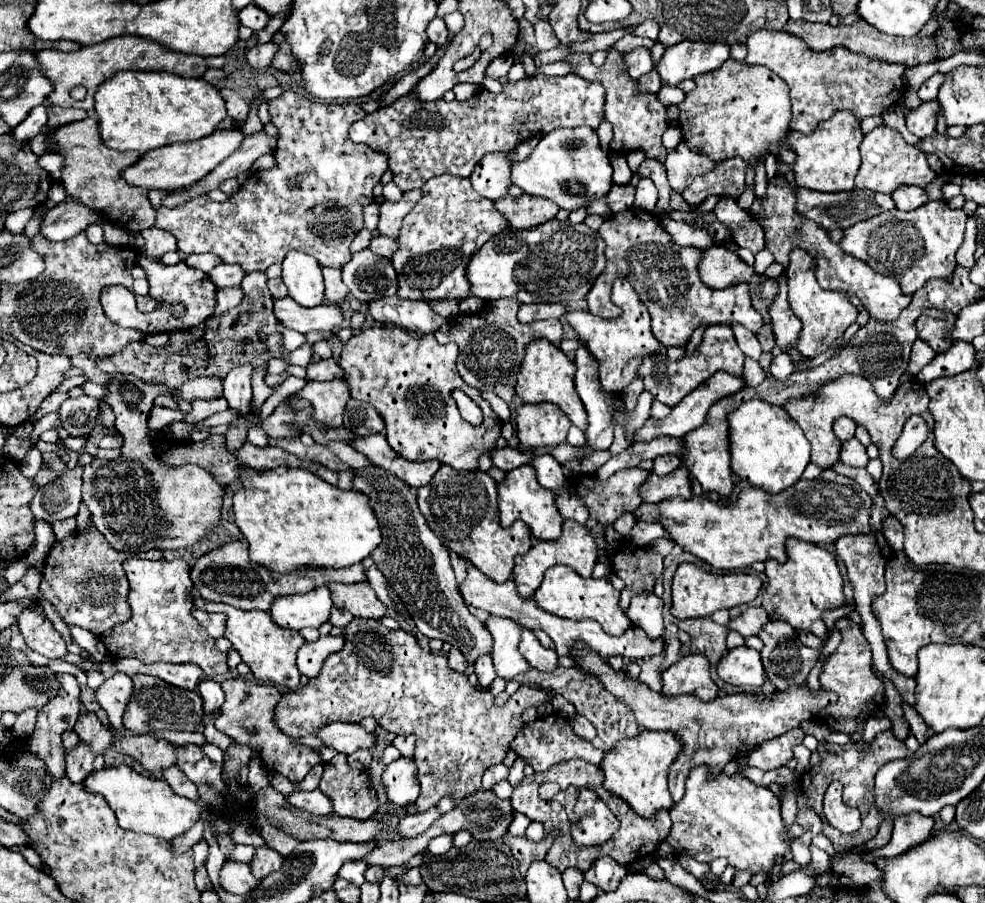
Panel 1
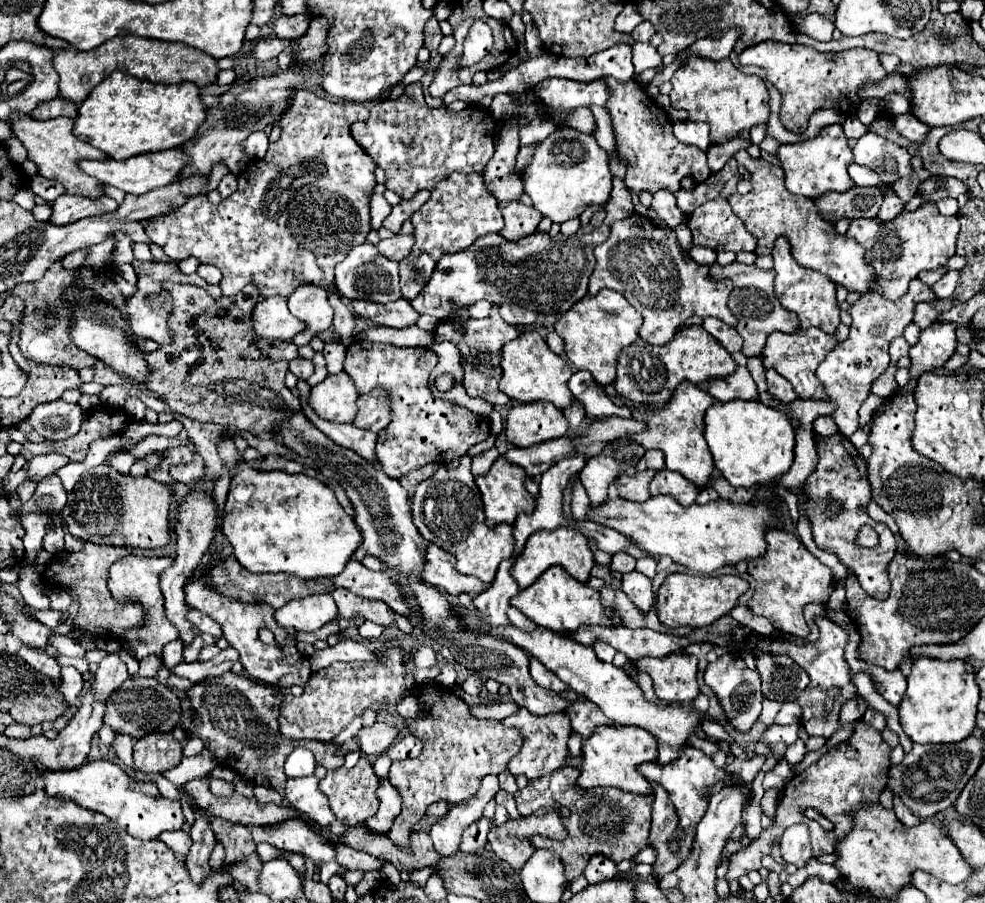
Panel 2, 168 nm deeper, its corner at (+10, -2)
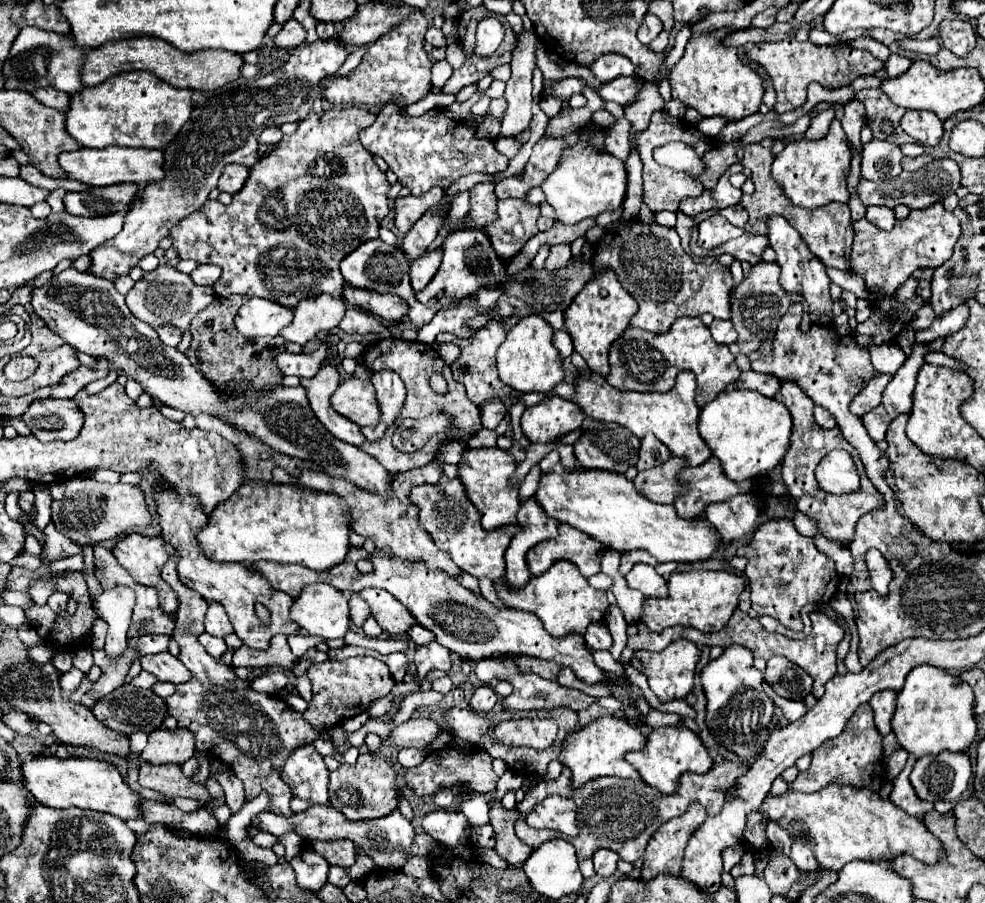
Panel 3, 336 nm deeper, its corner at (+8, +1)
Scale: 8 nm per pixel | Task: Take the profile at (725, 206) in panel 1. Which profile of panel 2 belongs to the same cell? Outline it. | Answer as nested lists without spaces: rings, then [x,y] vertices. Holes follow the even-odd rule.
[[[721,197],[697,207],[689,219],[693,243],[725,251],[755,251],[755,239],[745,231],[729,203]]]

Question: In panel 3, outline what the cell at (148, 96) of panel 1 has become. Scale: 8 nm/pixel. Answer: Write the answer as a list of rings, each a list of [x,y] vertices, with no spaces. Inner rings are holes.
[[[123,72],[123,74],[119,74],[119,76],[111,76],[109,80],[105,80],[103,84],[99,84],[99,86],[95,86],[95,88],[81,88],[79,92],[75,92],[73,96],[71,96],[71,104],[69,104],[69,110],[67,110],[67,114],[65,114],[65,130],[81,144],[81,146],[85,146],[85,148],[107,148],[107,146],[111,146],[111,144],[115,144],[115,146],[129,146],[129,148],[159,148],[159,150],[163,150],[171,140],[173,140],[173,136],[179,132],[179,128],[189,120],[189,116],[191,116],[191,110],[193,110],[193,102],[191,102],[191,90],[177,90],[177,88],[173,88],[173,86],[169,86],[169,84],[165,84],[163,80],[159,80],[155,74],[151,74],[151,72]]]

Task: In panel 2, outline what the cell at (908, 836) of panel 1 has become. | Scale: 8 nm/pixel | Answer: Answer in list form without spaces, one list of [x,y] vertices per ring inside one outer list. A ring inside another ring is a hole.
[[[895,797],[893,799],[893,803],[895,803],[895,807],[893,807],[893,811],[895,811],[895,815],[897,815],[897,819],[903,823],[903,825],[909,825],[909,827],[915,827],[915,825],[919,825],[921,823],[921,819],[917,817],[917,815],[913,815],[905,805],[903,805],[903,801],[899,799],[899,797]]]

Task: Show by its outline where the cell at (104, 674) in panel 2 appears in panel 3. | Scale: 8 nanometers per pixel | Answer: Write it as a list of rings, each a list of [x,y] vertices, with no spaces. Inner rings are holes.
[[[101,586],[101,594],[93,600],[95,614],[109,624],[105,652],[115,658],[127,648],[127,630],[135,606],[135,592],[127,586]]]

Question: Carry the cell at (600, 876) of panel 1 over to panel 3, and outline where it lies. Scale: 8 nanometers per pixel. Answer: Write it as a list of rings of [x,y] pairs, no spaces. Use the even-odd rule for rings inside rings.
[[[597,850],[593,854],[593,862],[595,862],[595,872],[603,878],[609,878],[615,874],[617,870],[617,860],[619,860],[619,854],[613,852],[613,850]]]

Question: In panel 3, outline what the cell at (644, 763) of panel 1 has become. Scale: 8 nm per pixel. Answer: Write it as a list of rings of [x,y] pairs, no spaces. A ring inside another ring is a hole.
[[[605,716],[599,718],[587,726],[583,726],[581,730],[575,730],[571,734],[567,734],[567,738],[563,740],[563,750],[559,754],[559,762],[563,766],[567,766],[573,774],[573,788],[583,786],[585,782],[597,778],[597,776],[617,776],[617,778],[631,778],[631,780],[639,780],[639,772],[623,760],[625,752],[629,750],[641,750],[645,746],[645,736],[641,734],[641,730],[633,724],[627,722],[627,718],[619,718],[619,716]]]

